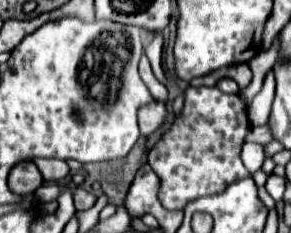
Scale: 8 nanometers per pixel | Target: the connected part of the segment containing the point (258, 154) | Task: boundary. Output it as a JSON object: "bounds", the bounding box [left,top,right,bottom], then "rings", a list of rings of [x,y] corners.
{"bounds":[241,142,265,174],"rings":[[[255,142],[243,144],[241,158],[243,158],[245,168],[253,174],[255,170],[261,168],[261,164],[263,164],[263,160],[265,160],[265,148],[263,148],[263,144],[255,144]]]}

